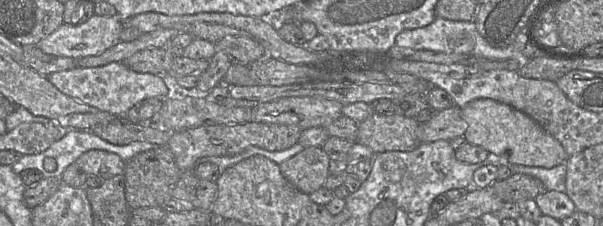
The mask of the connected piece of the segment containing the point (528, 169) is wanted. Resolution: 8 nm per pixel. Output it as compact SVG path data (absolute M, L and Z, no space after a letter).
M491 157L491 160L494 160L498 164L498 167L499 165L508 166L512 174L526 174L539 179L545 185L547 191L566 192L566 162L552 168L543 168L511 164L506 159L495 159Z

